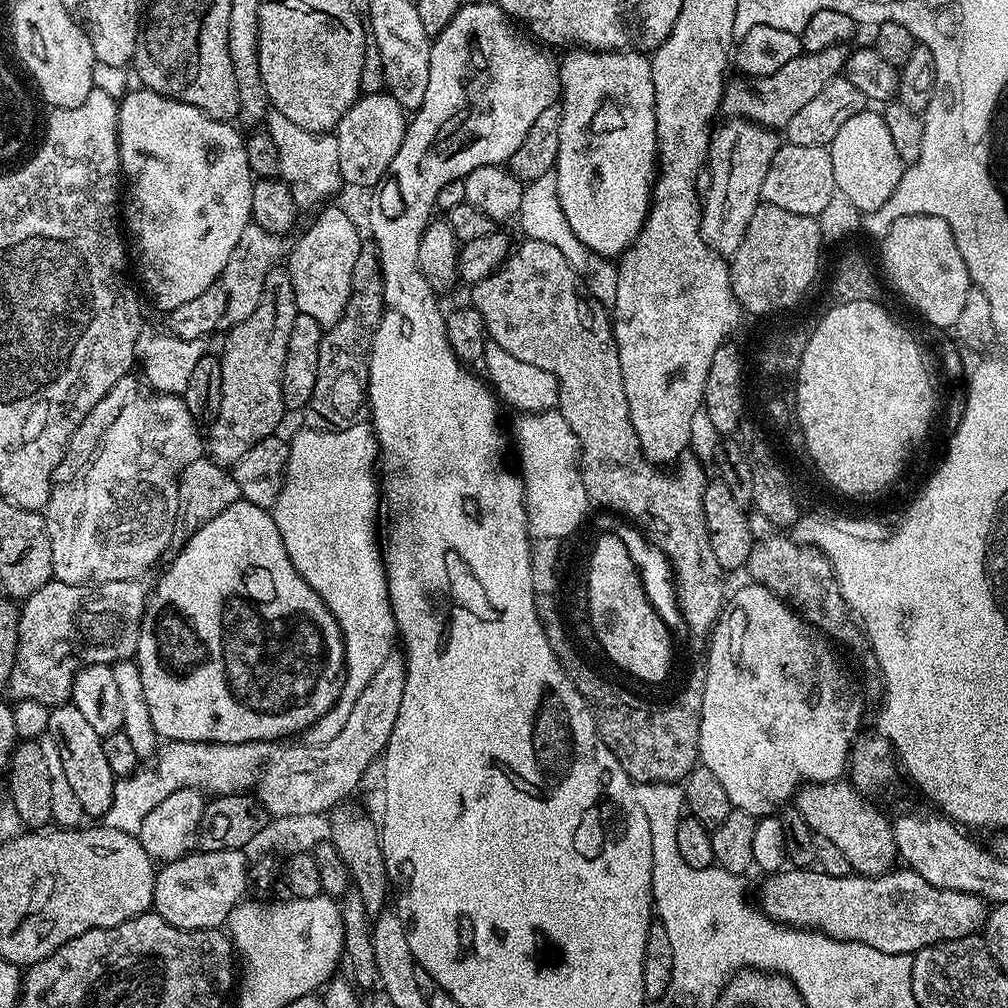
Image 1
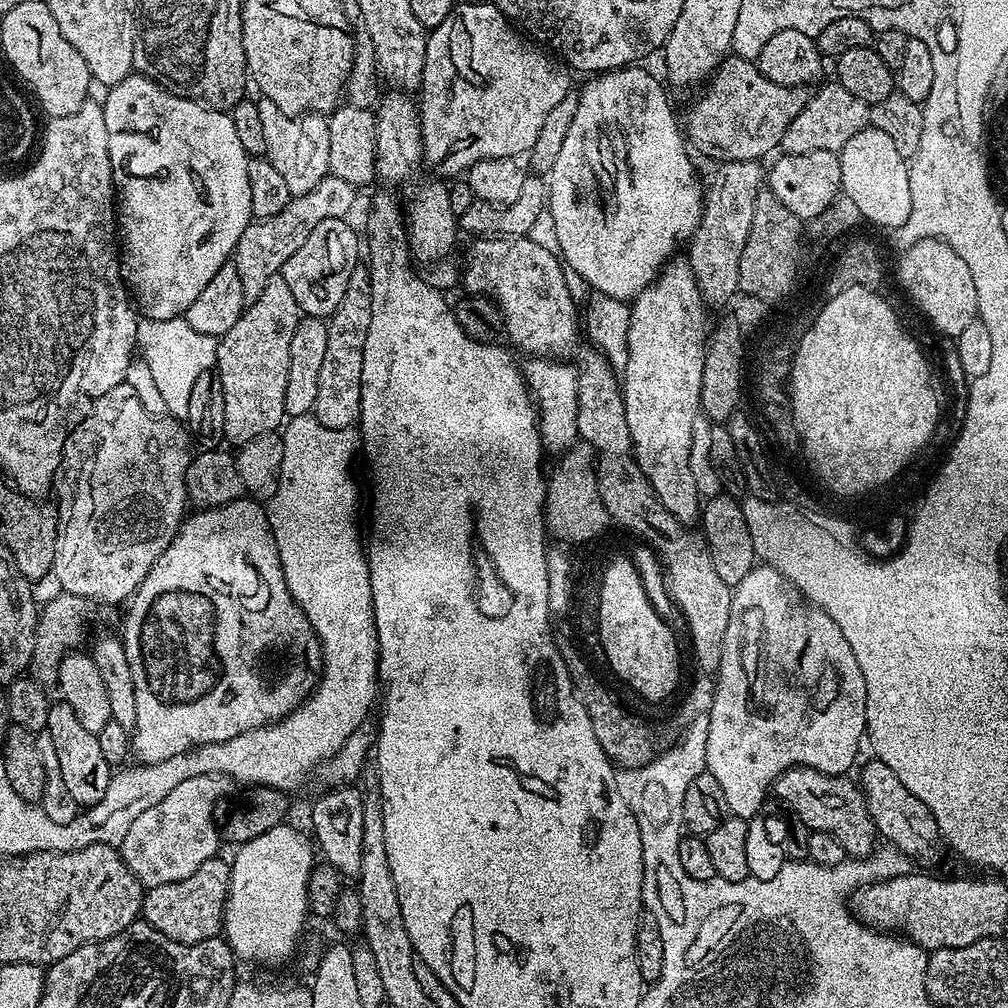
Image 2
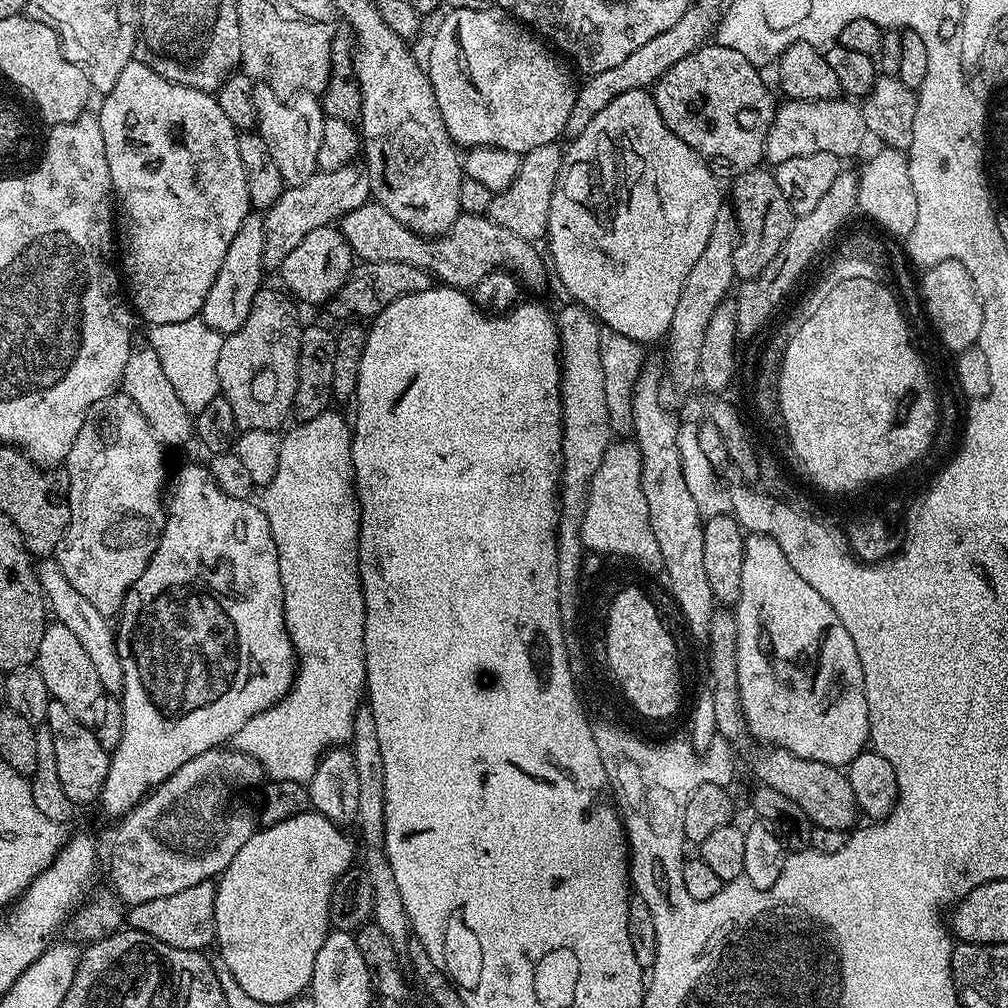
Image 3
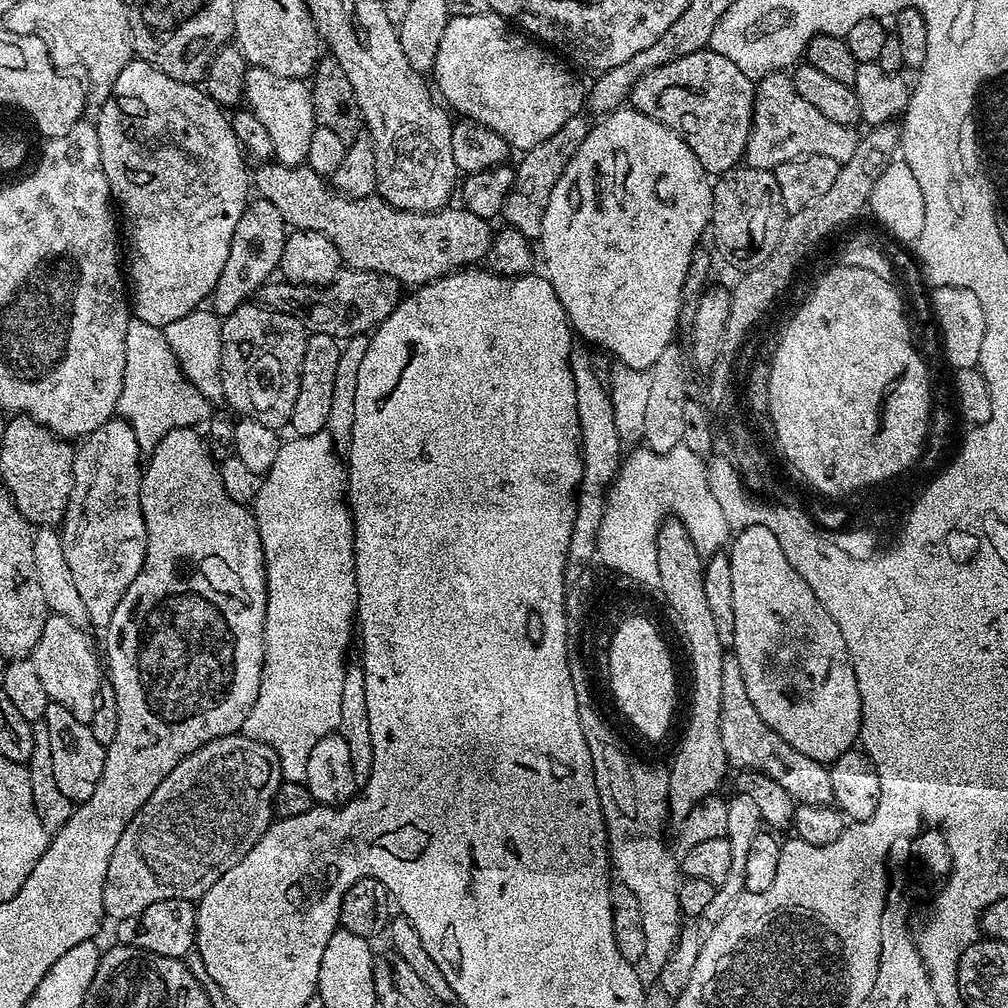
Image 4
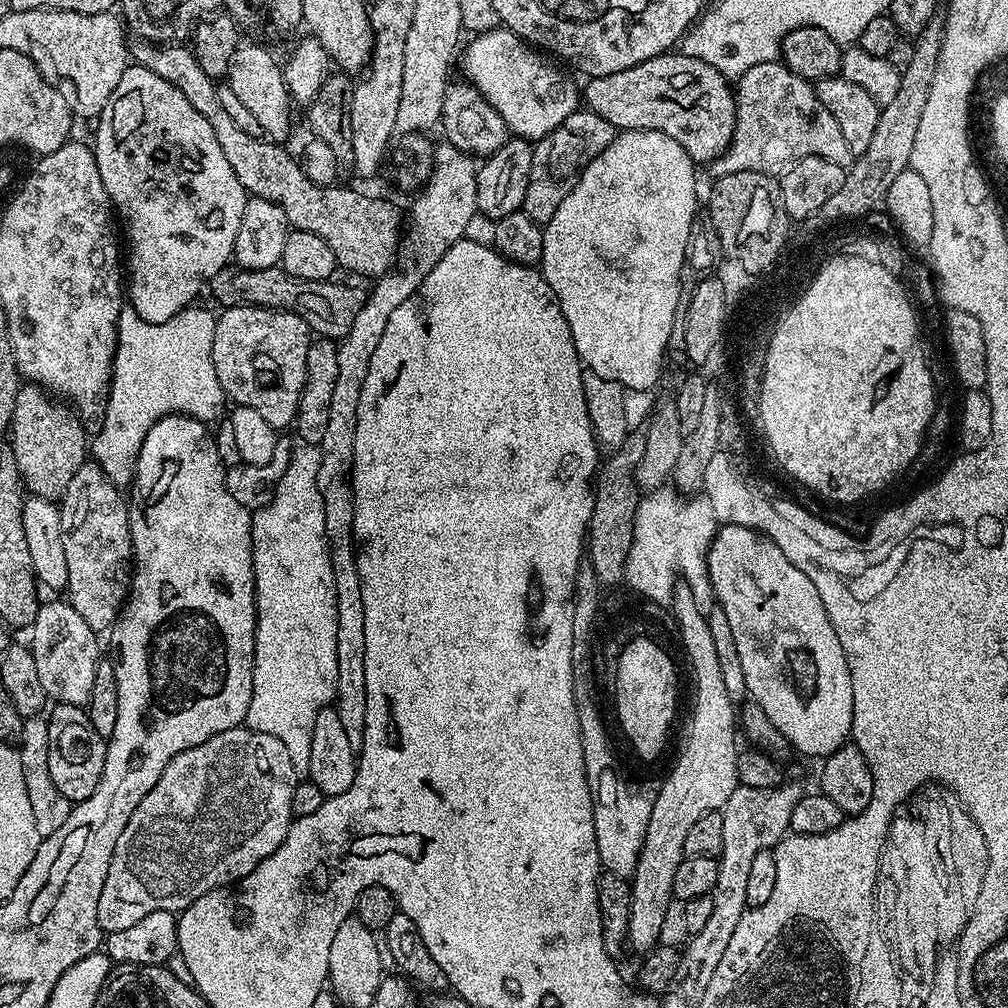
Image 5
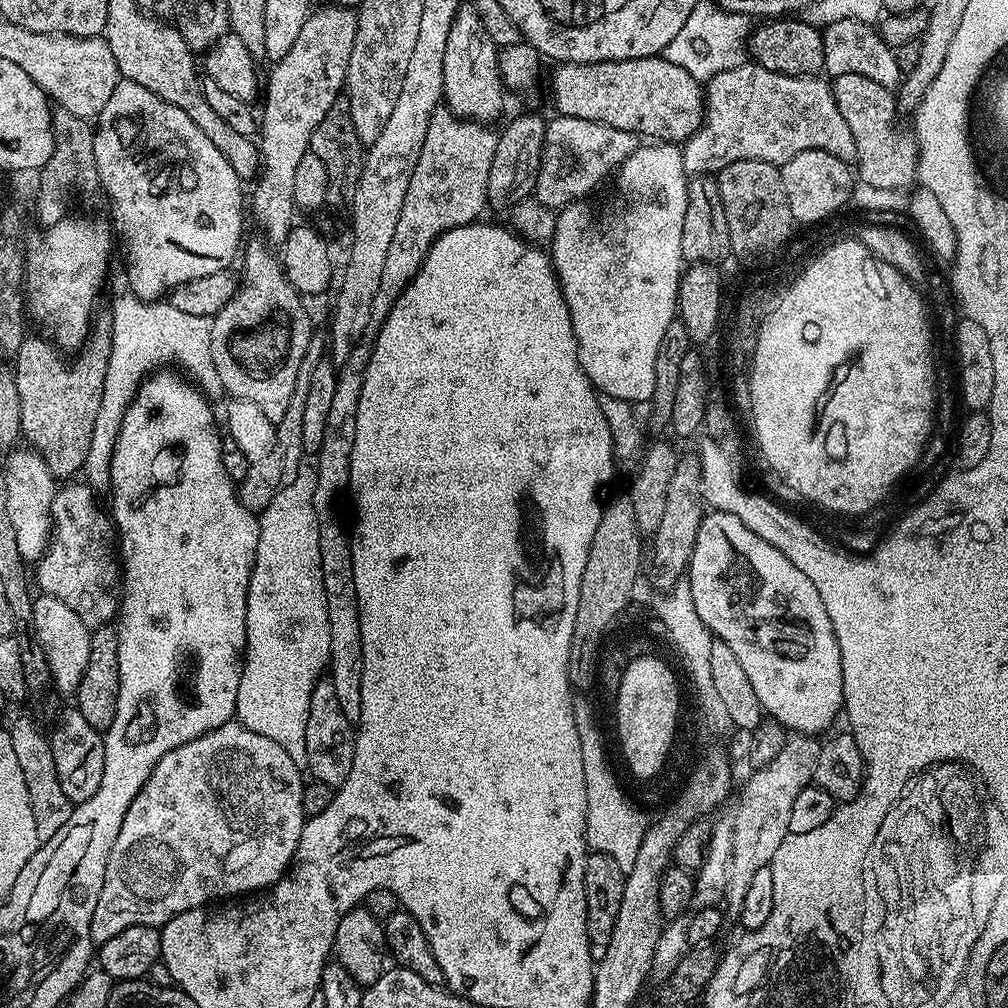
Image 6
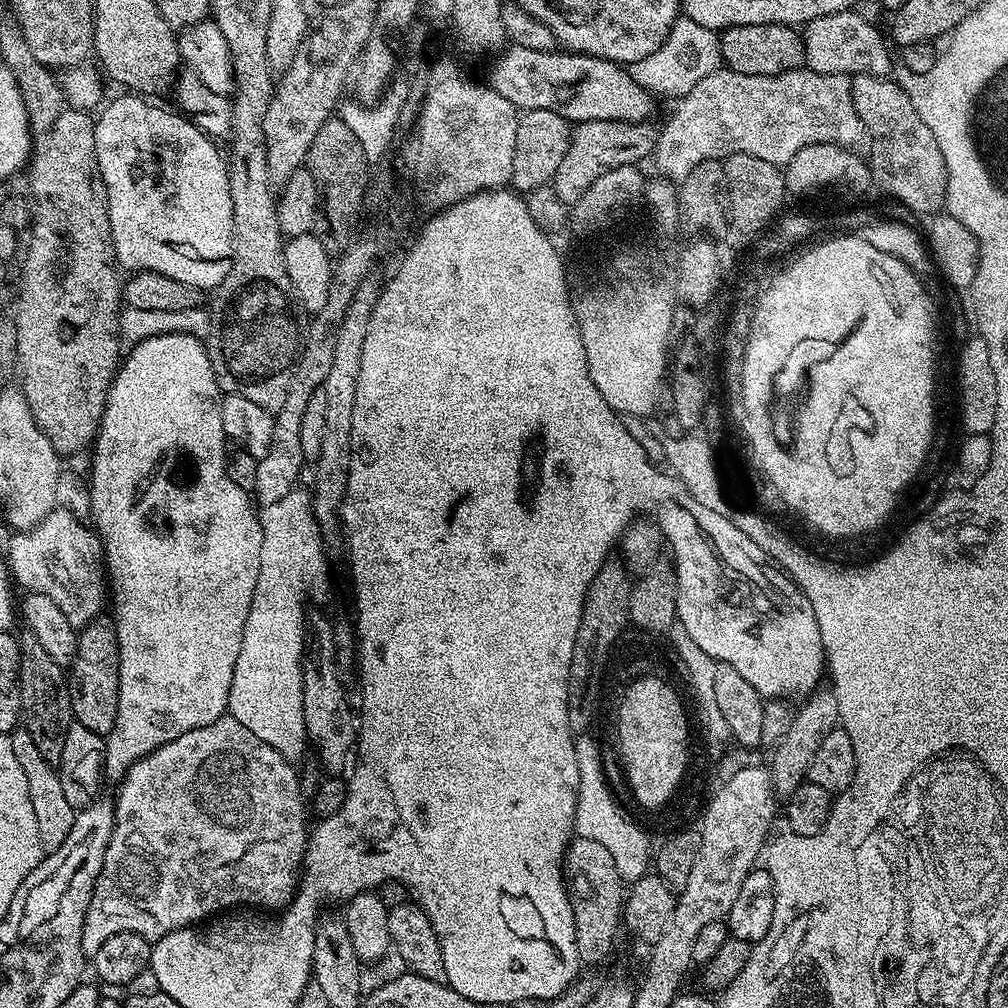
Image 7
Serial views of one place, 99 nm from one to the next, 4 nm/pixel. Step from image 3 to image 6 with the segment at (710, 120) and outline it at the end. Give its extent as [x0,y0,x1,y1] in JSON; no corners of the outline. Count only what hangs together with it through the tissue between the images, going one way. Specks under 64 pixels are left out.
[552,56,706,142]

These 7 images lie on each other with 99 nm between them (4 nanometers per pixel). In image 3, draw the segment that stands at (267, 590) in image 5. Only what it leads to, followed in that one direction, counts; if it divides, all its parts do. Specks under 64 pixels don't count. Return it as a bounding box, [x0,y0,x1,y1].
[230,418,366,785]

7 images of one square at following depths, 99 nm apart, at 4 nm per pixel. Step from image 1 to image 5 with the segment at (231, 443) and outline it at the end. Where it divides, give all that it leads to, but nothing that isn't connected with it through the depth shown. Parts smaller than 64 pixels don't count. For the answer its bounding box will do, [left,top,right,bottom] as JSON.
[213,304,310,430]

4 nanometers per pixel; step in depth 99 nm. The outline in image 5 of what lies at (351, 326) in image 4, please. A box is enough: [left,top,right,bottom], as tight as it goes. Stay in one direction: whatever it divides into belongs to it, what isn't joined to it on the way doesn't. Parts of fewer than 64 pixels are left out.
[210,266,365,341]

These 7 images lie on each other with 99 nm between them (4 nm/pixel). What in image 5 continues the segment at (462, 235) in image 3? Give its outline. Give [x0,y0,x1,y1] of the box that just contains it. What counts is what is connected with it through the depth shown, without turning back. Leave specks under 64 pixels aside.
[131,42,402,278]

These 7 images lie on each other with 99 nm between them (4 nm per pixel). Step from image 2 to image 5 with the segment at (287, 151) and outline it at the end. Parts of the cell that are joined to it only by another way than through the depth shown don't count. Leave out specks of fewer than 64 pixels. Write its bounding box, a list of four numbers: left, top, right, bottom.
[226,43,294,142]

